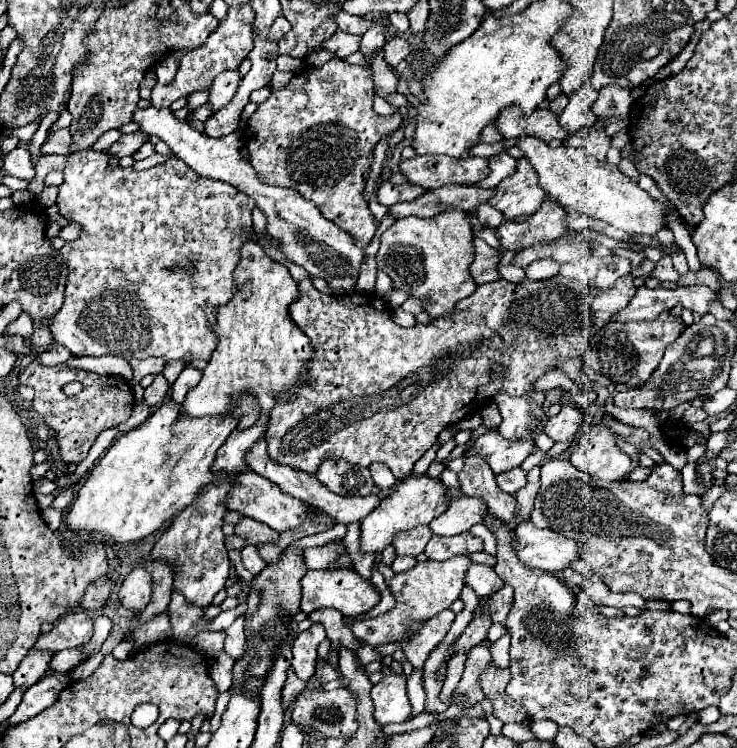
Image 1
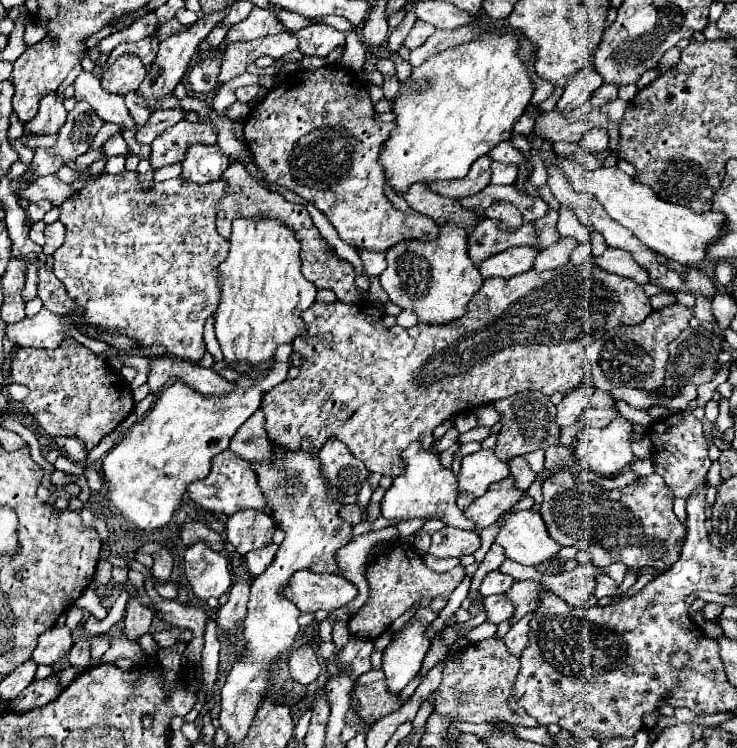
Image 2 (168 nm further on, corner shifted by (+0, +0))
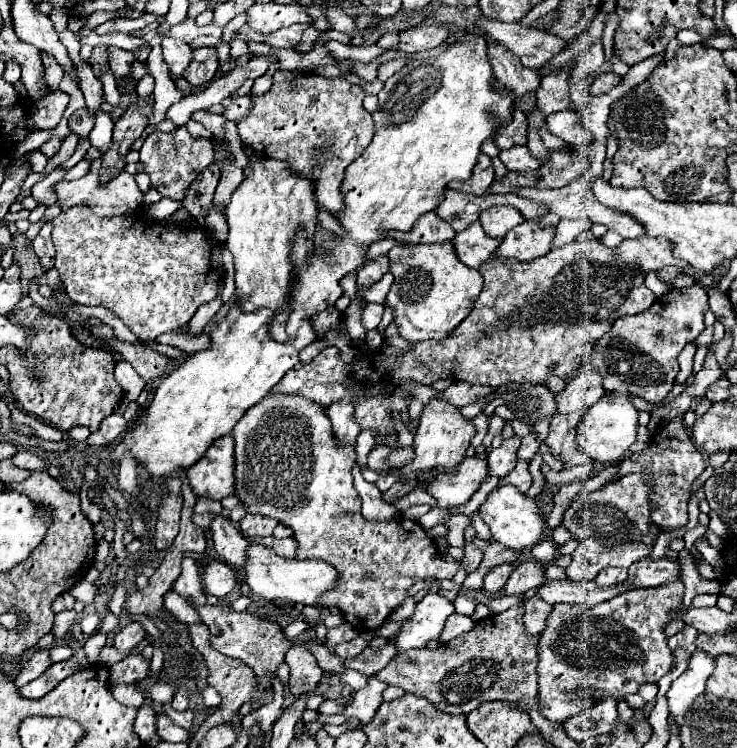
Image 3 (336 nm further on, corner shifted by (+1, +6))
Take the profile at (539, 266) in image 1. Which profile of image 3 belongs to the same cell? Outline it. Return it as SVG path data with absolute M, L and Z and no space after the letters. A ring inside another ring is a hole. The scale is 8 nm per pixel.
M581 218L581 220L561 220L557 224L557 230L555 230L553 246L551 248L561 248L561 246L573 242L589 226L591 226L591 222L587 218Z

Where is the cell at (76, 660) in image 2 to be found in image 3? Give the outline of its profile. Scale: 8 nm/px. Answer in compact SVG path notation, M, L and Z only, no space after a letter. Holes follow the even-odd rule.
M93 634L93 636L85 642L83 650L85 650L85 654L87 654L89 664L97 664L97 662L99 662L99 654L101 654L101 648L105 646L105 640L107 640L105 634Z

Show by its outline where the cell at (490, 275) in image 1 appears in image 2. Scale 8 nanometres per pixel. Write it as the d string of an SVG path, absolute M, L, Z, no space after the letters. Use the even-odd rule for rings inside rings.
M532 246L508 248L500 254L490 256L488 260L484 260L480 266L480 274L484 278L492 278L492 276L512 278L516 274L528 272L534 266L536 254L538 254L538 248L532 248Z

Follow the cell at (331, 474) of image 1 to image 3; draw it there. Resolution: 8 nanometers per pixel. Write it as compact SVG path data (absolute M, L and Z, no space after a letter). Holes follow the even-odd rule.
M341 400L341 402L335 402L331 404L327 410L327 416L331 420L331 428L333 428L333 434L335 434L335 440L341 448L345 446L353 446L357 436L359 436L359 426L355 424L351 412L353 412L353 404L349 400Z

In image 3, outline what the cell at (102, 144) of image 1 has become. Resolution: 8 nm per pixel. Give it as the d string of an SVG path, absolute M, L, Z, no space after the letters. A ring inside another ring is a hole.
M61 167L55 168L45 180L41 180L41 182L37 182L33 188L31 188L31 194L33 194L33 198L37 200L37 202L41 202L41 204L45 204L45 206L51 206L51 204L55 204L57 200L55 200L55 194L53 194L53 186L57 184L57 180L61 180L63 176L65 176L66 171Z

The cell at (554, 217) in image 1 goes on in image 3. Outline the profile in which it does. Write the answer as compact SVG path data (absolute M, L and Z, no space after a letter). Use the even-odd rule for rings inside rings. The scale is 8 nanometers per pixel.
M479 222L471 224L467 230L459 232L453 238L453 246L459 260L469 268L479 268L483 262L487 262L491 254L497 250L499 242L501 240L495 240L489 234L485 234Z

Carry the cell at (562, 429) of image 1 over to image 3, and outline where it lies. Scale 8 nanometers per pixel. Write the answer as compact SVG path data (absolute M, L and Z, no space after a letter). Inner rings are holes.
M581 368L579 374L567 382L565 390L555 396L557 410L561 414L571 414L581 408L589 408L605 396L601 386L601 376L593 368Z

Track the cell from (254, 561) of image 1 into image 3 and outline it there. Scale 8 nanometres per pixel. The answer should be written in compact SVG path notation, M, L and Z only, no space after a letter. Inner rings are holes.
M267 536L267 538L251 538L249 542L251 542L251 544L263 544L263 546L271 548L277 556L283 556L283 558L295 558L297 542L295 542L293 538L277 540L277 538L273 538L273 536Z

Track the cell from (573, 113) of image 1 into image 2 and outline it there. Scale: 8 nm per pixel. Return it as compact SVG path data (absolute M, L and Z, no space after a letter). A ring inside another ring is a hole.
M586 64L586 68L582 68L582 72L578 70L570 80L568 80L568 88L564 88L562 98L558 100L556 110L558 112L570 112L574 108L584 106L592 92L596 88L600 88L604 84L604 78L596 72L594 64Z

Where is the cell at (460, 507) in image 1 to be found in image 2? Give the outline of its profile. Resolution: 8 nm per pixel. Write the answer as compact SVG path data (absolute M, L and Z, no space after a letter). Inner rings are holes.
M508 476L506 480L494 484L490 488L490 492L476 498L472 502L472 506L464 512L464 516L472 518L478 526L478 530L484 530L486 526L494 524L502 516L502 512L506 512L506 508L510 510L522 498L526 498L526 492L516 488L516 478L514 476Z

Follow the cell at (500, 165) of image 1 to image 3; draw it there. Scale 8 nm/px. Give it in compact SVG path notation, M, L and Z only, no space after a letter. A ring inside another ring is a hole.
M513 146L509 150L503 150L499 158L511 172L523 172L523 170L533 170L541 166L541 162L531 156L527 146Z

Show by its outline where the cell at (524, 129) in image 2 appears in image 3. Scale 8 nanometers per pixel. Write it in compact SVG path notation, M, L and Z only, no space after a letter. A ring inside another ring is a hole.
M515 110L513 120L505 124L501 132L497 132L495 144L501 150L505 150L505 148L511 148L515 144L525 144L525 142L527 142L527 118L519 110Z

